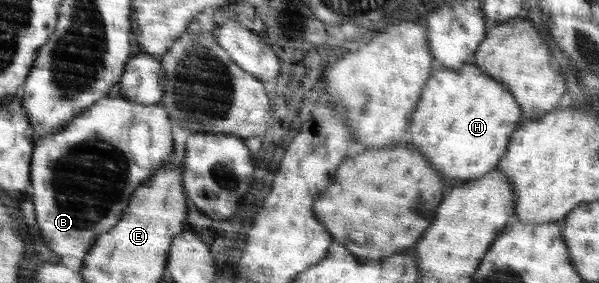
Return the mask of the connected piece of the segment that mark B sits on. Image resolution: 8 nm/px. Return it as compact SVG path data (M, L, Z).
M115 92L110 93L104 99L100 99L91 107L85 108L85 111L78 116L73 117L71 123L58 133L54 133L52 137L40 136L35 145L35 155L31 163L31 185L32 185L32 203L34 203L34 211L36 211L36 221L39 225L42 239L44 243L58 255L63 258L65 255L84 258L90 249L94 246L95 241L100 235L110 232L119 220L123 217L123 212L126 211L127 205L136 192L136 189L141 187L144 181L155 175L165 161L170 159L172 155L172 129L170 129L170 119L164 111L165 107L160 107L158 104L146 105L144 103L130 101L128 98Z

